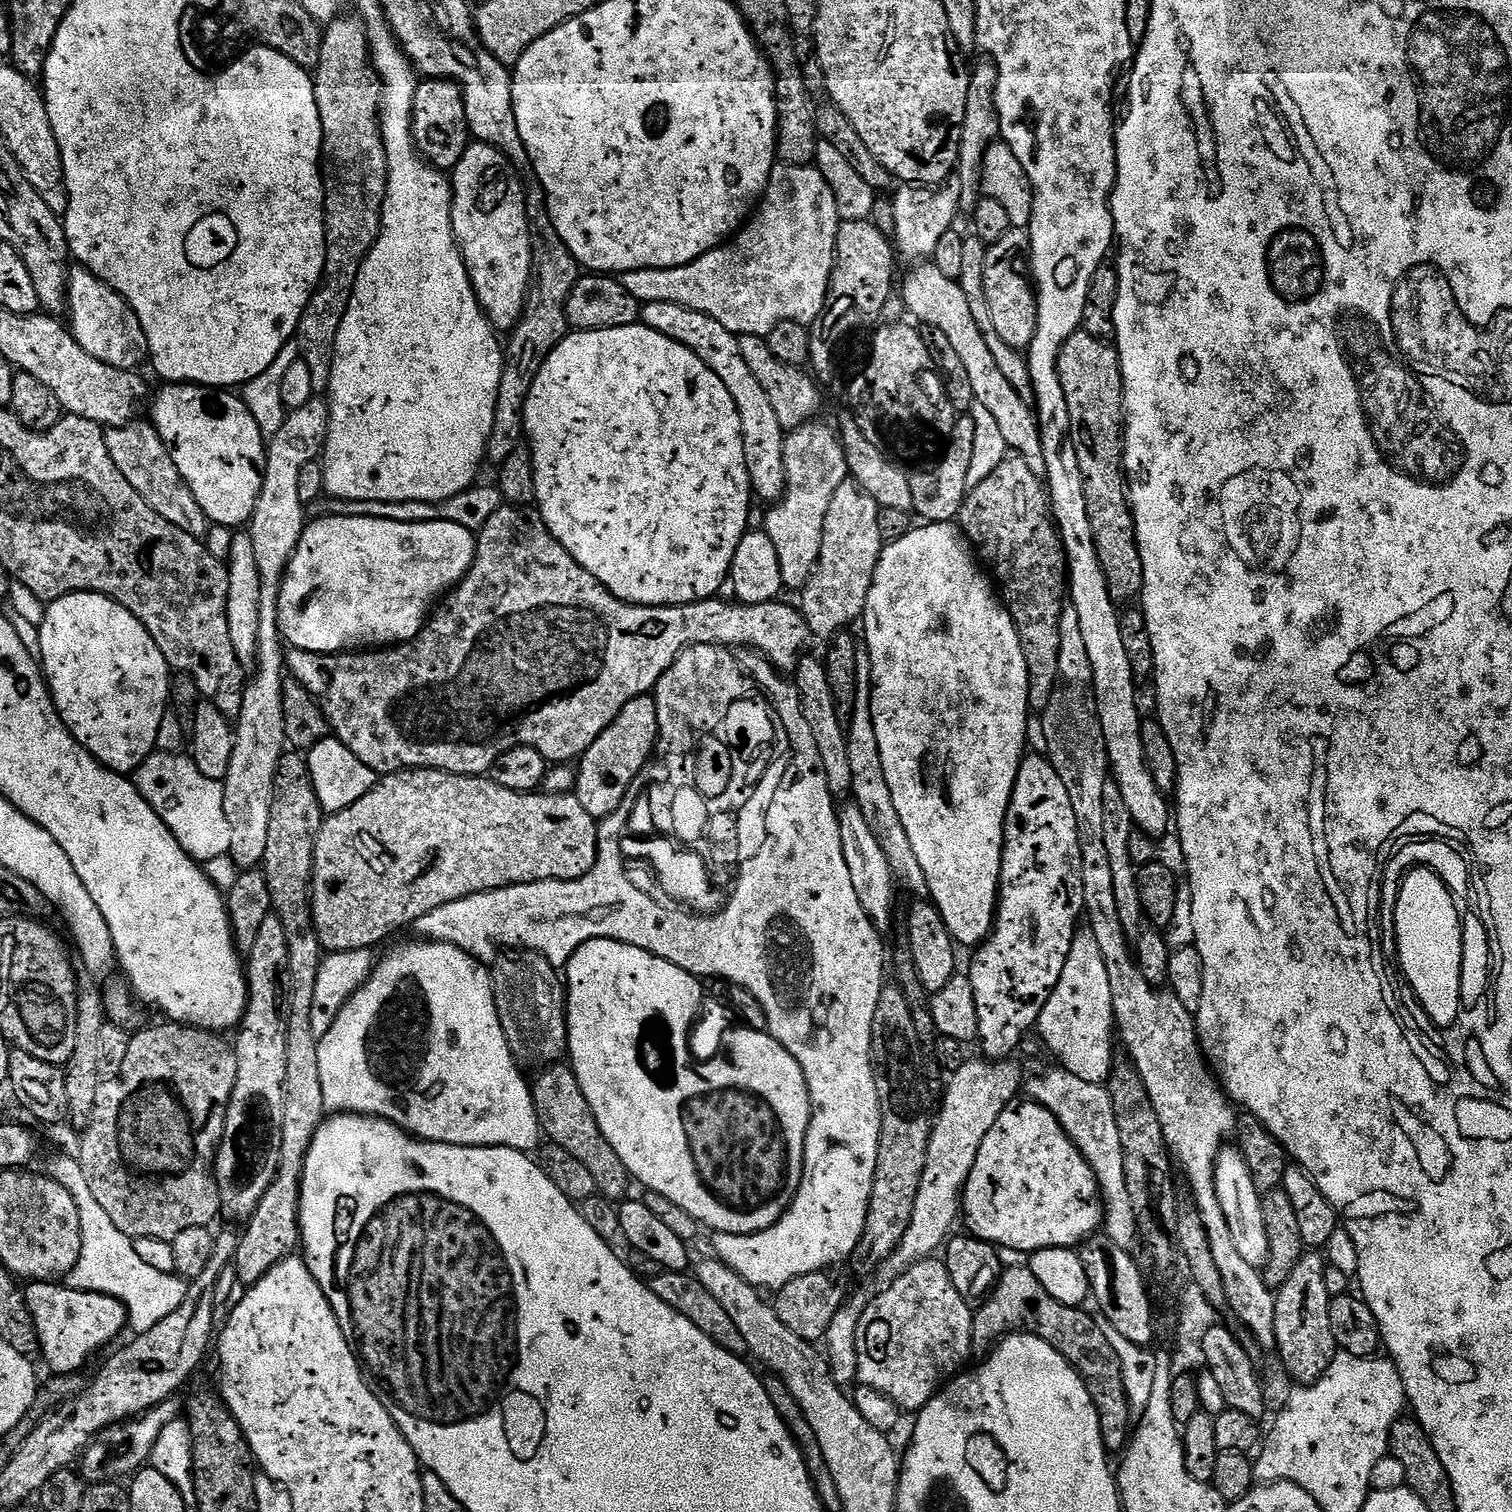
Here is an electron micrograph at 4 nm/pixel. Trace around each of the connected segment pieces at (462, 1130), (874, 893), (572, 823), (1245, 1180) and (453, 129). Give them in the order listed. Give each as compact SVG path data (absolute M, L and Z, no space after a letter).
M416 942L416 943L420 943L420 944L396 944L396 945L394 945L394 946L393 946L393 948L392 948L392 949L390 949L390 950L389 950L389 952L388 952L388 953L386 953L386 954L385 954L385 956L384 956L384 957L382 957L382 958L381 958L381 960L380 960L380 957L379 957L379 959L377 959L377 960L376 960L376 961L375 961L375 964L374 964L374 967L373 967L373 969L372 969L372 972L371 972L371 973L370 973L370 975L368 975L368 980L367 980L367 981L365 981L365 983L364 983L364 984L363 984L363 985L361 985L361 987L360 987L360 988L359 988L359 989L357 989L357 991L356 991L356 993L354 993L354 994L353 994L353 995L352 995L352 996L351 996L351 998L350 998L350 999L348 999L348 1000L347 1000L347 1001L346 1001L346 1003L345 1003L345 1004L344 1004L344 1005L342 1005L342 1007L341 1007L341 1008L340 1008L340 1012L339 1012L339 1013L338 1013L338 1014L337 1014L337 1016L336 1016L336 1017L335 1017L335 1018L334 1018L334 1022L333 1022L333 1023L332 1023L332 1025L331 1025L331 1026L330 1026L330 1030L326 1030L326 1034L325 1034L325 1035L324 1035L324 1036L321 1036L321 1037L319 1037L319 1040L318 1040L318 1071L320 1071L320 1072L321 1072L321 1074L322 1074L322 1098L323 1098L323 1099L324 1099L324 1106L325 1106L325 1109L328 1109L328 1110L331 1110L331 1111L332 1111L332 1112L333 1112L333 1113L336 1113L336 1114L339 1114L339 1113L342 1113L342 1112L356 1112L356 1113L357 1113L357 1114L359 1114L359 1115L360 1115L360 1116L377 1116L377 1118L379 1118L379 1119L380 1119L380 1120L389 1120L389 1121L390 1121L390 1122L391 1122L391 1124L397 1124L397 1126L399 1126L399 1128L401 1128L401 1130L402 1130L402 1131L403 1131L403 1132L406 1132L406 1133L408 1133L408 1135L410 1135L410 1136L415 1136L415 1137L416 1137L416 1139L417 1139L417 1140L429 1140L429 1141L430 1141L430 1142L438 1142L438 1143L439 1143L439 1144L449 1144L449 1145L450 1145L450 1146L466 1146L466 1147L467 1147L467 1148L478 1148L478 1149L481 1149L481 1150L511 1150L511 1151L513 1151L513 1152L523 1152L523 1153L525 1153L525 1154L532 1154L532 1153L535 1153L535 1152L536 1152L536 1151L537 1151L537 1149L539 1149L539 1148L540 1148L540 1147L541 1147L541 1144L542 1144L542 1129L541 1129L541 1126L540 1126L540 1119L539 1119L539 1118L538 1118L538 1114L537 1114L537 1113L536 1113L536 1107L535 1107L535 1106L534 1106L534 1102L533 1102L533 1101L532 1101L532 1090L531 1090L531 1087L530 1087L530 1084L529 1084L529 1081L528 1081L528 1080L527 1080L527 1079L526 1079L526 1080L525 1080L525 1081L524 1081L524 1076L523 1076L523 1074L522 1074L522 1073L520 1073L520 1070L519 1070L519 1068L518 1068L518 1067L517 1067L517 1066L516 1066L516 1064L518 1064L518 1060L517 1060L517 1057L515 1057L515 1056L513 1056L513 1055L512 1055L512 1051L511 1051L511 1050L510 1050L510 1046L509 1046L509 1045L508 1045L508 1043L507 1043L507 1042L506 1042L506 1038L505 1038L505 1037L504 1037L504 1031L503 1031L503 1030L502 1030L502 1022L501 1022L501 1021L500 1021L500 1019L499 1019L499 1018L498 1018L498 1010L497 1010L497 1009L496 1009L496 1003L495 1003L495 1002L494 1002L494 994L493 994L493 993L492 993L492 973L491 973L491 971L489 971L489 969L488 969L488 968L487 968L487 967L485 967L485 965L484 965L484 964L483 964L483 963L481 963L481 961L478 961L478 960L476 960L476 959L475 959L475 958L473 958L473 956L471 956L471 955L470 955L470 954L466 954L466 953L465 953L465 952L463 952L463 951L462 951L462 950L458 950L458 946L450 946L450 945L449 945L449 944L437 944L437 943L435 943L435 942Z
M855 802L839 809L840 833L842 834L842 854L846 857L846 866L850 870L850 883L854 886L854 894L858 894L858 902L866 912L877 932L884 934L892 924L892 886L894 877L891 866L883 853L878 839L867 825L862 810Z
M414 768L381 775L374 787L358 798L353 805L341 812L329 815L320 826L314 846L314 862L312 863L312 887L310 889L310 911L316 927L316 936L320 945L328 952L349 952L362 948L373 949L391 934L395 928L415 925L416 920L430 910L464 898L470 894L485 892L491 888L505 888L511 884L529 884L539 880L577 880L582 878L594 866L596 861L596 829L597 817L586 814L582 810L582 802L578 802L575 794L566 792L515 792L498 786L487 775L459 776L453 772L439 772L436 768Z
M1225 1146L1220 1149L1214 1166L1214 1186L1218 1202L1222 1206L1222 1214L1226 1214L1226 1223L1230 1226L1230 1238L1234 1238L1238 1254L1242 1254L1242 1258L1250 1262L1250 1266L1263 1269L1268 1260L1268 1243L1266 1226L1262 1226L1262 1193L1254 1186L1254 1178L1250 1178L1250 1170L1239 1148Z
M431 78L421 79L417 83L412 99L412 140L416 144L416 151L433 168L451 170L456 167L470 143L464 93L460 91L459 84L453 80Z

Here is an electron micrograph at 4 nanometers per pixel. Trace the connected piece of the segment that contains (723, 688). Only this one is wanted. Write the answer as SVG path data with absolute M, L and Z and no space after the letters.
M699 644L685 648L678 654L678 658L662 674L662 678L656 683L654 695L656 697L656 713L658 714L657 749L666 754L671 745L671 738L674 740L684 740L690 738L692 724L700 728L712 728L722 726L728 716L729 704L738 698L753 700L761 694L760 688L752 681L752 677L746 675L740 668L735 655L729 649L718 644Z

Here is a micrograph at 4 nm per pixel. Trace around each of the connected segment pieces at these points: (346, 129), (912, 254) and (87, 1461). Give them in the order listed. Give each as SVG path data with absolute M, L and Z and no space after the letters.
M341 14L327 21L311 78L318 118L322 118L324 269L306 310L302 310L294 341L300 347L299 359L310 366L314 393L320 394L328 387L338 326L342 326L360 264L380 233L380 215L388 185L388 159L380 137L381 87L370 59L368 29L363 20Z
M949 178L939 186L900 186L895 189L896 197L890 203L894 210L894 240L901 257L920 262L934 254L942 234L953 231L956 216L960 211L960 181Z
M179 1399L163 1400L160 1404L144 1412L140 1416L134 1416L125 1420L123 1424L111 1424L109 1428L103 1428L96 1439L84 1449L82 1453L82 1475L88 1482L104 1482L109 1478L131 1477L149 1463L154 1444L164 1427L174 1422L181 1415L182 1404Z

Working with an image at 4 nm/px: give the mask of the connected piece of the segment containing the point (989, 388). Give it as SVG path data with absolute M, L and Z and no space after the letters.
M920 262L913 268L916 269L904 280L902 304L906 312L913 316L913 321L920 320L916 322L938 326L938 330L946 334L946 339L954 345L954 354L958 354L958 358L962 358L962 366L966 366L966 384L969 389L972 387L975 402L990 410L991 417L1002 430L1007 447L1015 455L1026 458L1026 466L1030 466L1036 476L1043 478L1046 474L1046 458L1042 458L1040 426L1036 413L1016 393L1014 386L1006 382L1002 370L998 370L998 362L994 362L984 335L974 322L974 314L970 314L970 305L966 302L966 294L962 294L959 280L946 278L946 274L942 274L942 270L938 270L938 266L931 262Z

